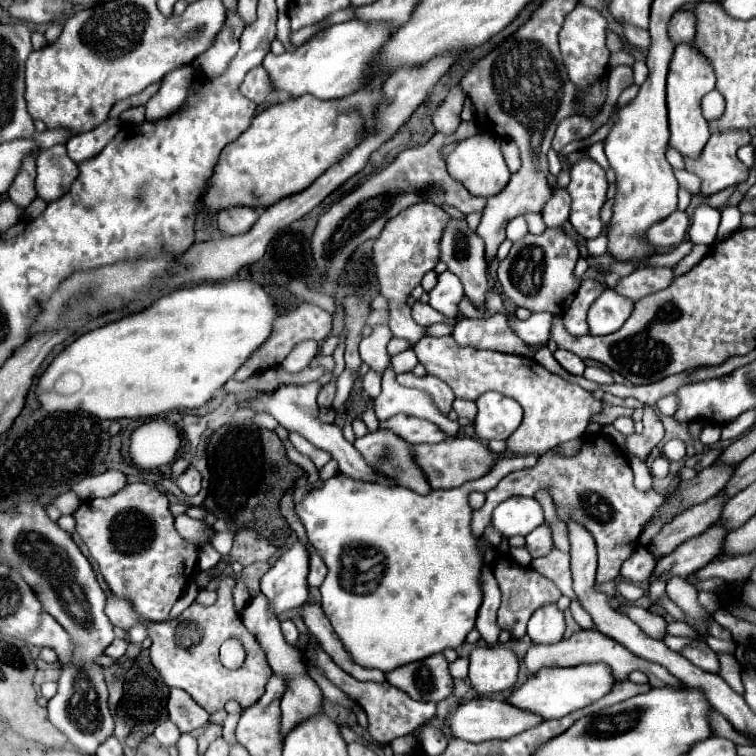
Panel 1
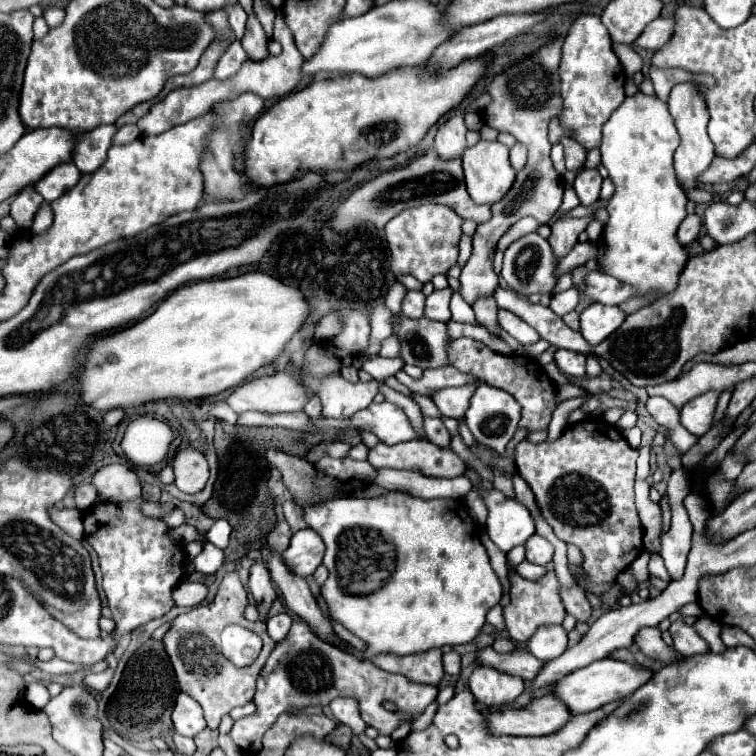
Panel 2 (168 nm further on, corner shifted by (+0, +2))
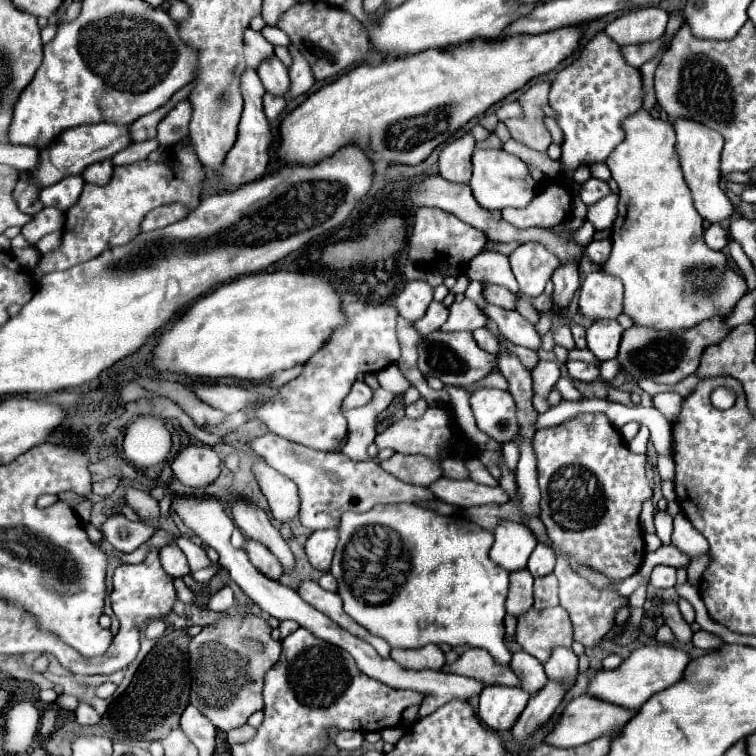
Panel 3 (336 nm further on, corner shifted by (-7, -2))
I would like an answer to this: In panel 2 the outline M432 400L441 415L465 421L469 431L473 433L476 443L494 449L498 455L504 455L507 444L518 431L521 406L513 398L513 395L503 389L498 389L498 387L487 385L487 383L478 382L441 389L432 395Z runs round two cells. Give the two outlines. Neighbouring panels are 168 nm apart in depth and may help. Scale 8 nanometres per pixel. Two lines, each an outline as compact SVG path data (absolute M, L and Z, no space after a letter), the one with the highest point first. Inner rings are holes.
M484 382L477 384L477 389L471 397L469 409L467 409L463 421L466 422L469 431L473 433L477 444L494 449L498 455L504 455L507 444L518 431L518 423L521 420L521 406L507 391L487 385Z
M467 384L438 390L432 395L433 403L445 417L462 421L469 409L471 397L475 394L478 384Z

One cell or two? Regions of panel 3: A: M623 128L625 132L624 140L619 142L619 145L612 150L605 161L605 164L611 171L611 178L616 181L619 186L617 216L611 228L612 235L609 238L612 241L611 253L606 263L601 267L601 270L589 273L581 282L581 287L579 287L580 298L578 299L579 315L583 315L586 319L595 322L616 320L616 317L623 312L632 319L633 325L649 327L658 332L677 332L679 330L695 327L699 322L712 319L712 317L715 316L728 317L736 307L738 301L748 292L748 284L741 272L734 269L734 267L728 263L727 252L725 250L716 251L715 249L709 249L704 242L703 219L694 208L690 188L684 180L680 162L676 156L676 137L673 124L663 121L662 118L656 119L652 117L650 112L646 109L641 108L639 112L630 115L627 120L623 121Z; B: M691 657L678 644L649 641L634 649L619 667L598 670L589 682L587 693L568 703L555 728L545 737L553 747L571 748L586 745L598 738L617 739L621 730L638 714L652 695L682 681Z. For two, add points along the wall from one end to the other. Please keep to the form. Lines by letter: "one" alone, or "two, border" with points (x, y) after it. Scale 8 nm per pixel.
A: two, border (601, 270), (615, 276), (621, 283), (622, 311)
B: two, border (586, 694), (618, 704), (621, 707), (638, 710)

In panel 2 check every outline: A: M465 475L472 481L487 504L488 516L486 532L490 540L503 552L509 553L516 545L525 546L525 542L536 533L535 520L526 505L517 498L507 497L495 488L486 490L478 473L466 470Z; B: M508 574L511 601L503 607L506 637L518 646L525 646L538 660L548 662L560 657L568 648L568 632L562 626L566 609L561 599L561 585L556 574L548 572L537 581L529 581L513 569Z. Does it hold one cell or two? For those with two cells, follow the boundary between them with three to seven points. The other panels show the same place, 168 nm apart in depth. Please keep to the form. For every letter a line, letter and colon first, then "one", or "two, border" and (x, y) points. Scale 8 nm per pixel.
A: one
B: two, border (561, 624), (542, 625), (528, 638), (525, 645)

